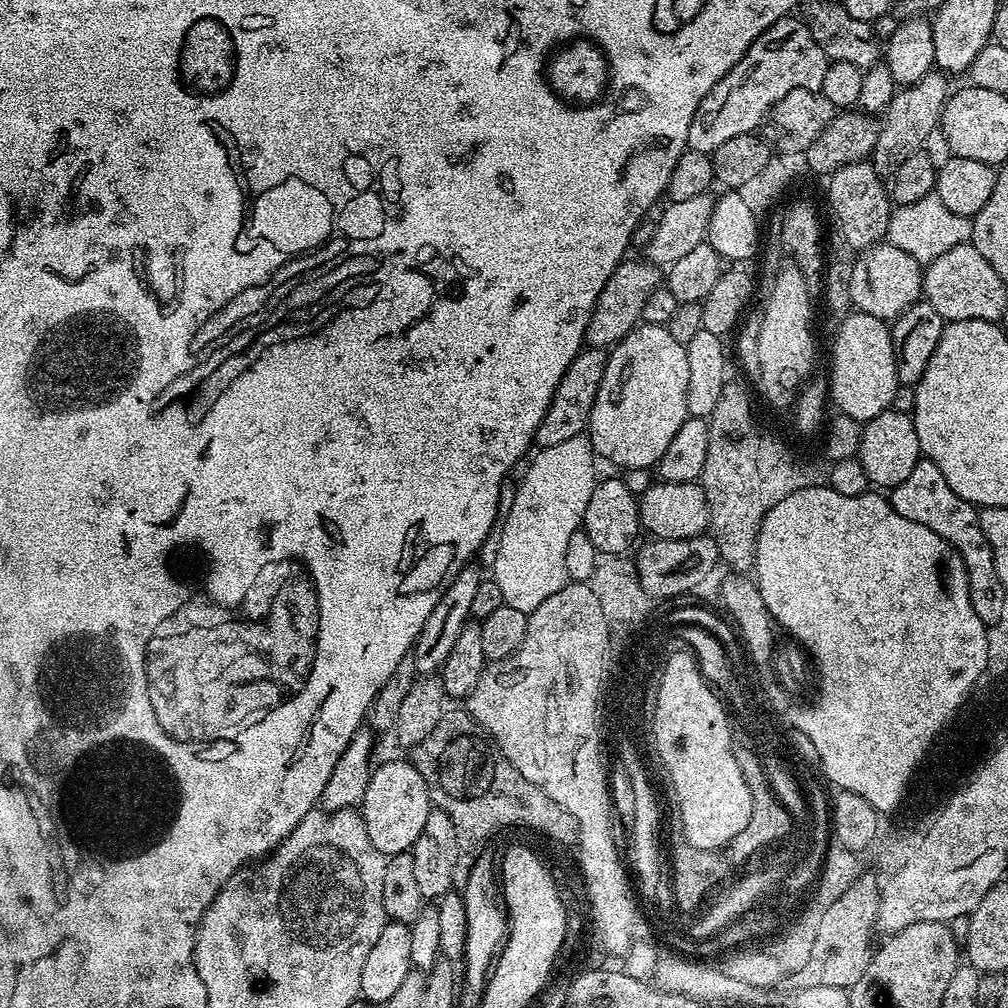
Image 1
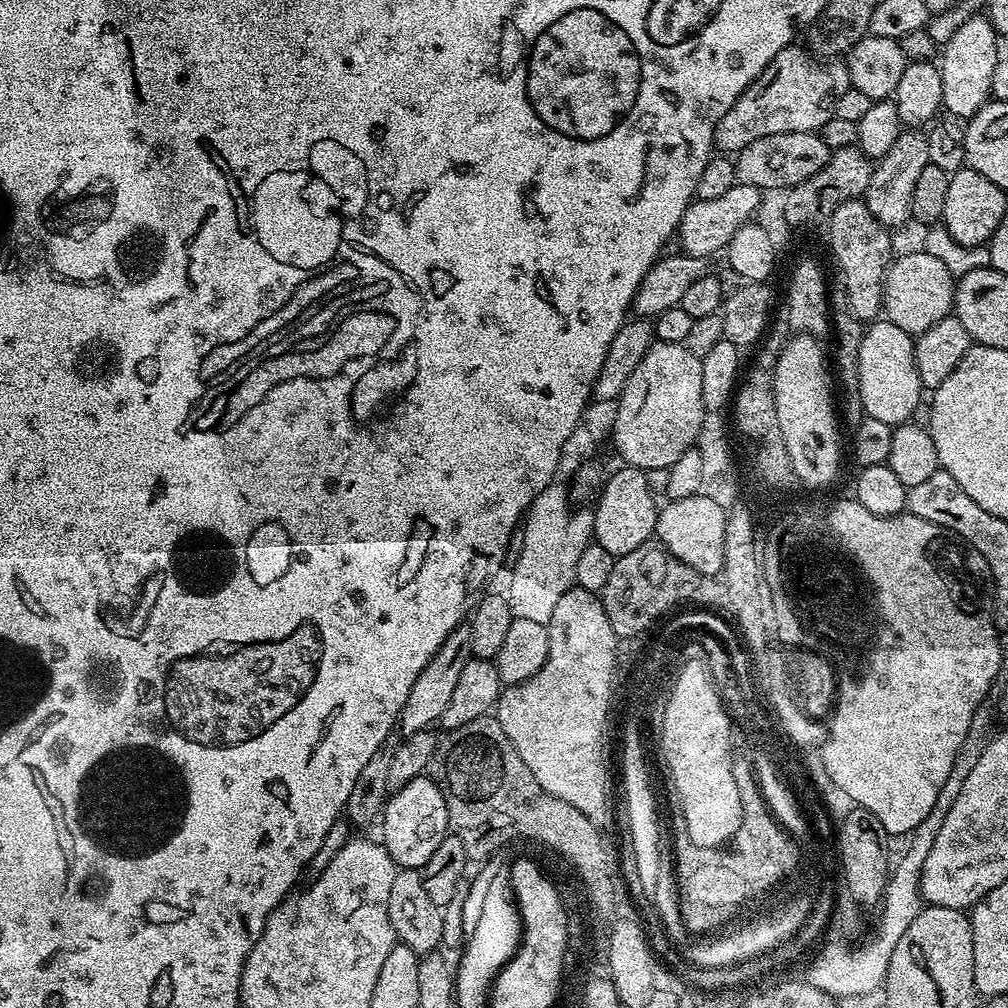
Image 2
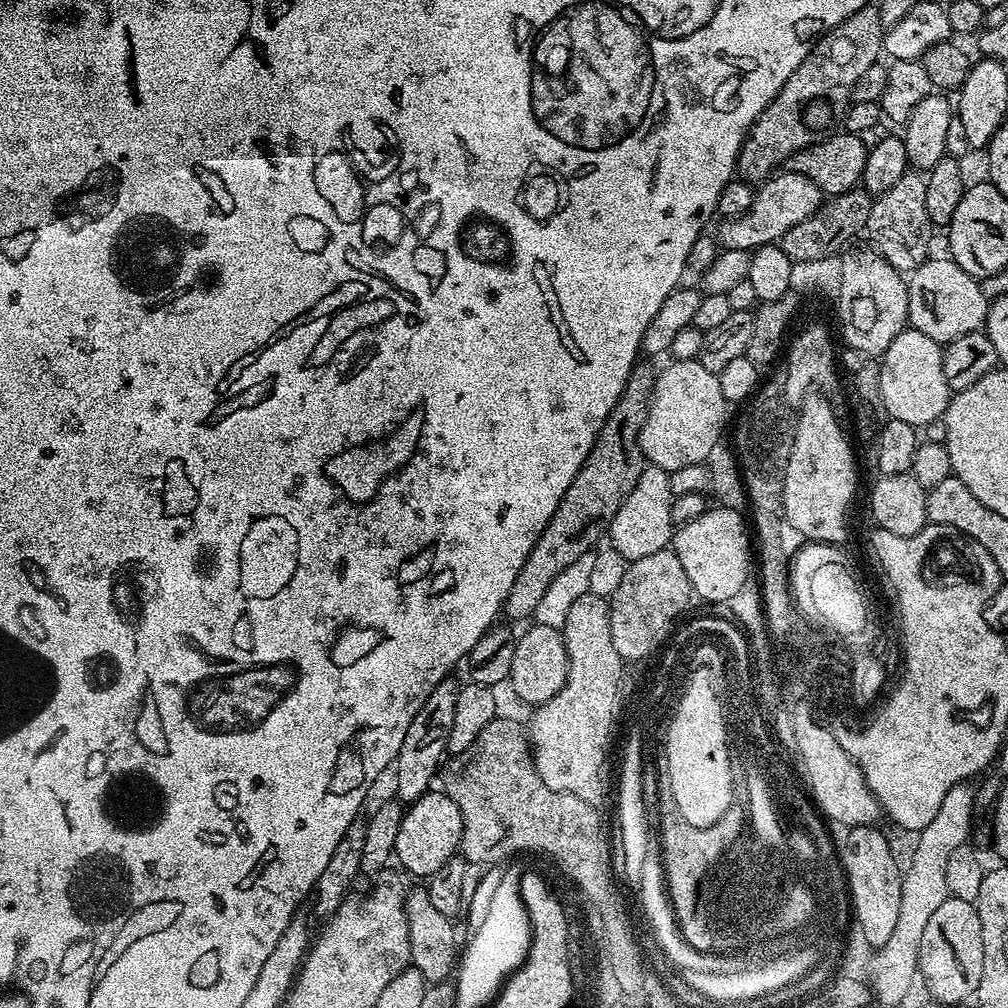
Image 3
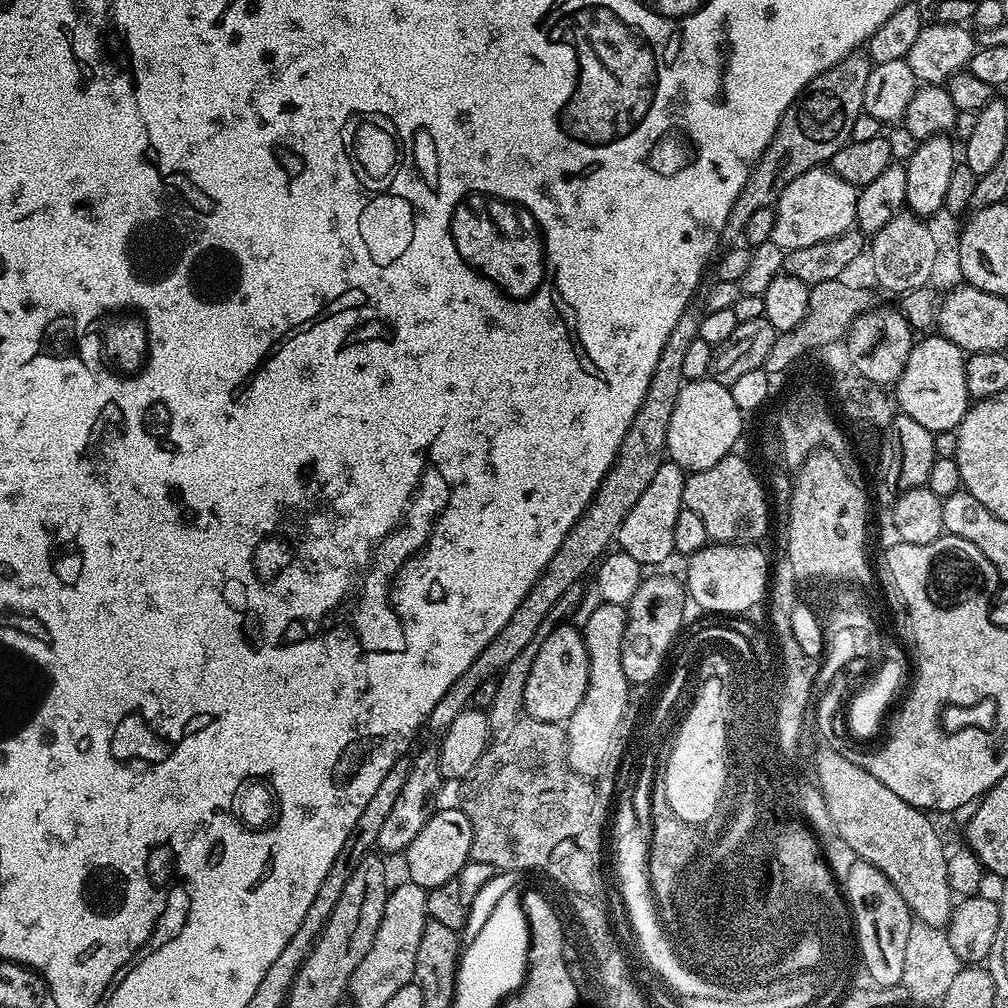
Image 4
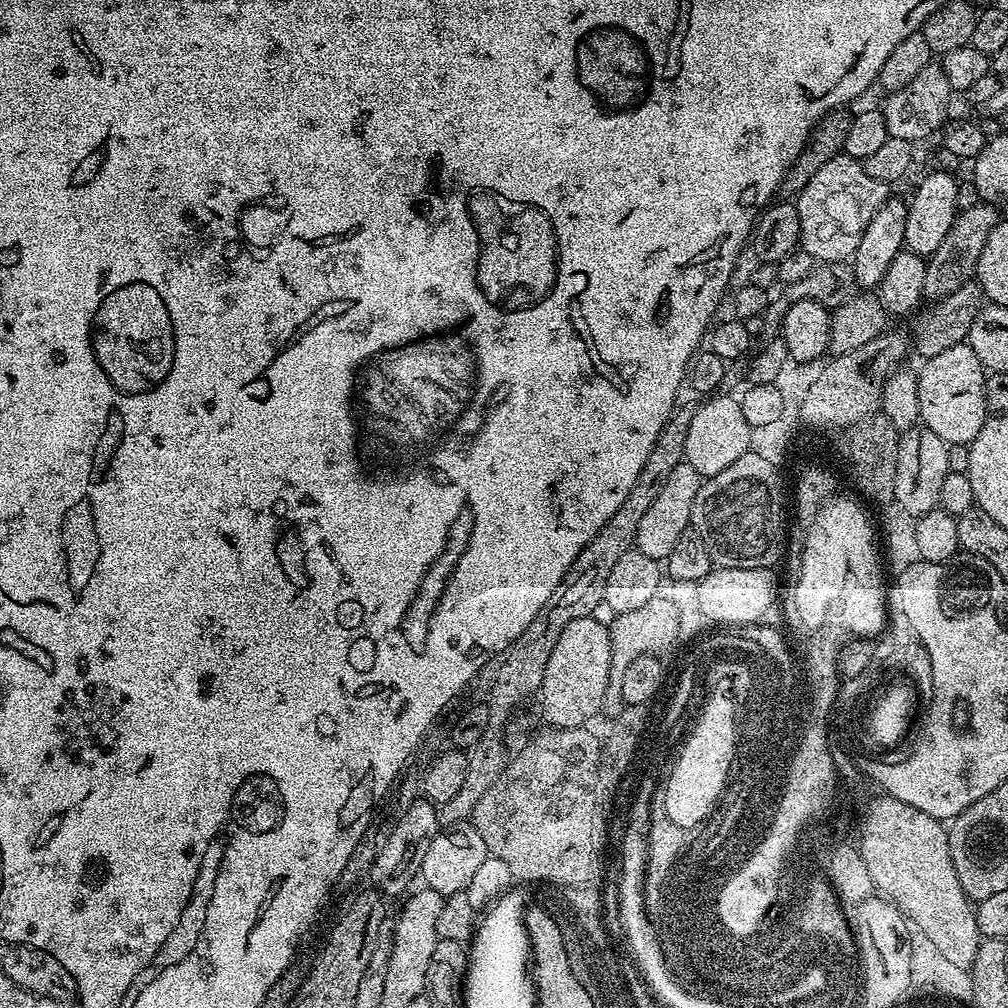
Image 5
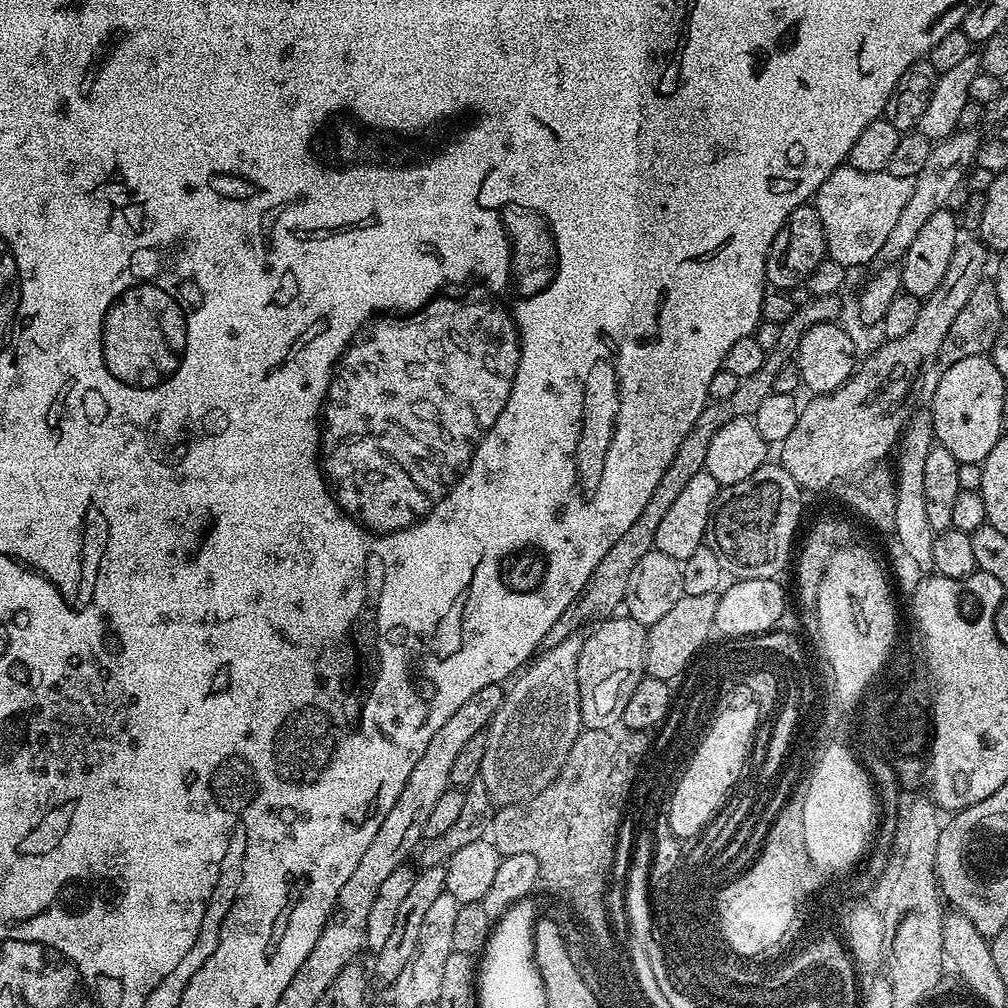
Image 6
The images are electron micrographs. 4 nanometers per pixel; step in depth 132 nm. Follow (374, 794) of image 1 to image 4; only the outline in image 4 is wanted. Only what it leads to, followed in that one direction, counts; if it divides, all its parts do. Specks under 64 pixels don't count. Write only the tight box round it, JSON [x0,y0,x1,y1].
[402,807,472,890]

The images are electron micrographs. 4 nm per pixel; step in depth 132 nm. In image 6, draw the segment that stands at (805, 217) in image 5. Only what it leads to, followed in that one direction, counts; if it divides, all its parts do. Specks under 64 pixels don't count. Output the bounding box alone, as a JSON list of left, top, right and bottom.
[814,166,912,270]

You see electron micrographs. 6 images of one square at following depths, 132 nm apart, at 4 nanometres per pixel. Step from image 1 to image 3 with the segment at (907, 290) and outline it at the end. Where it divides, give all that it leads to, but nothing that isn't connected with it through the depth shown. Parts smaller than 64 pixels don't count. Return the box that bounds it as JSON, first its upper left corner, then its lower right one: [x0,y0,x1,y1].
[907,258,990,346]

